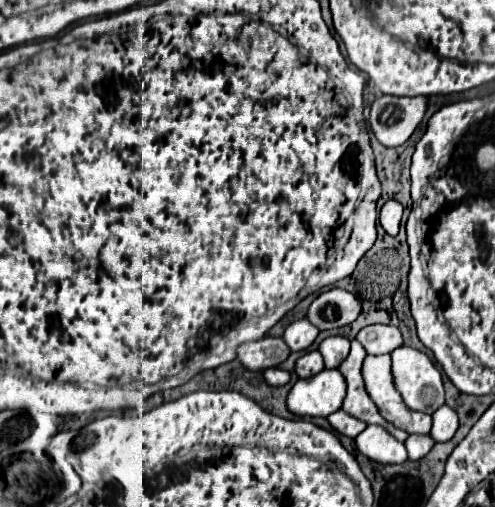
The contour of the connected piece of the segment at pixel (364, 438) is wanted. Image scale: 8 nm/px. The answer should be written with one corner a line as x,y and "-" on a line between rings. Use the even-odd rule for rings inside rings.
368,425
354,441
358,451
376,463
392,465
392,463
404,463
408,459
404,443
396,441
384,427

